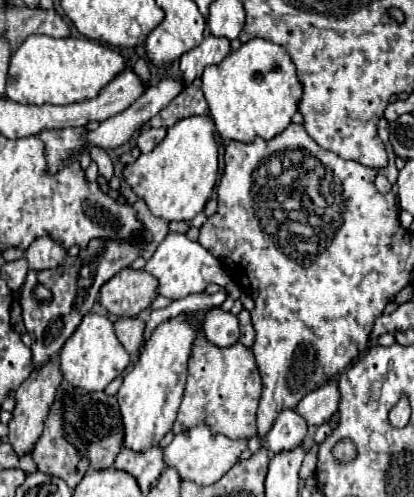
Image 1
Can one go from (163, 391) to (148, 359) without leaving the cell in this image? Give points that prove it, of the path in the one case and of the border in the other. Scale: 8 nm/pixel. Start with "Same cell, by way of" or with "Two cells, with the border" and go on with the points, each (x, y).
Same cell, by way of (157, 391)

